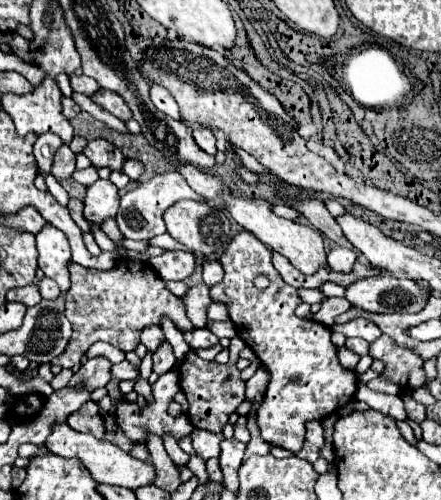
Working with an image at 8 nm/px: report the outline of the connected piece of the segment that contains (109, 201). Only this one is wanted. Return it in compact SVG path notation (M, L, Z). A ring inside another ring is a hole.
M97 180L91 186L87 186L85 198L85 218L93 224L101 224L105 218L111 218L117 214L119 208L119 194L115 184L109 180Z

